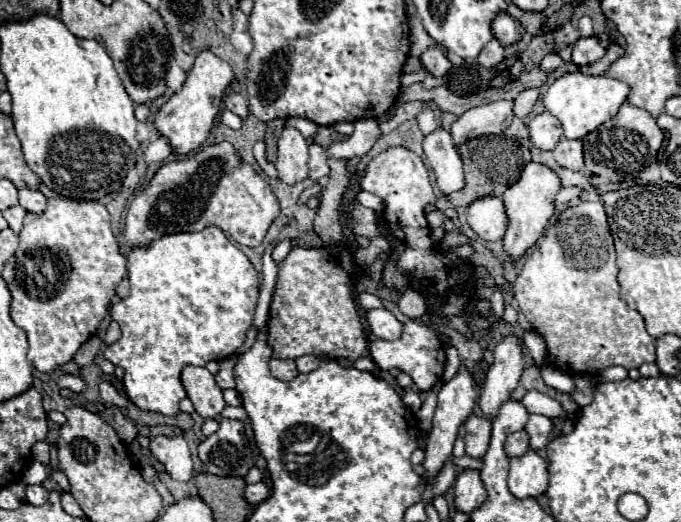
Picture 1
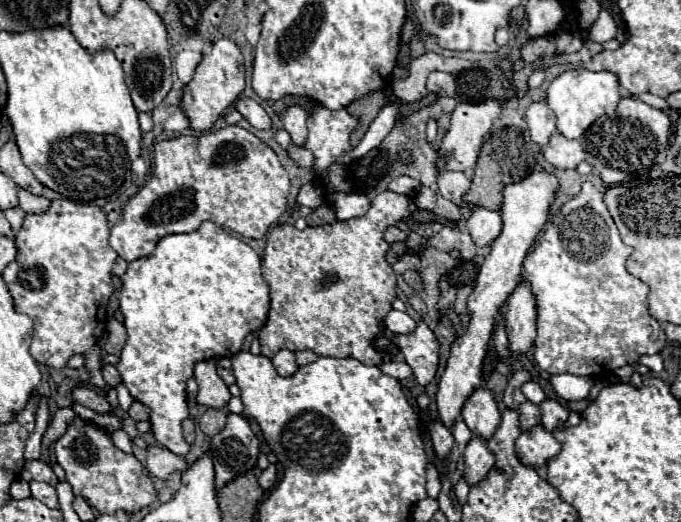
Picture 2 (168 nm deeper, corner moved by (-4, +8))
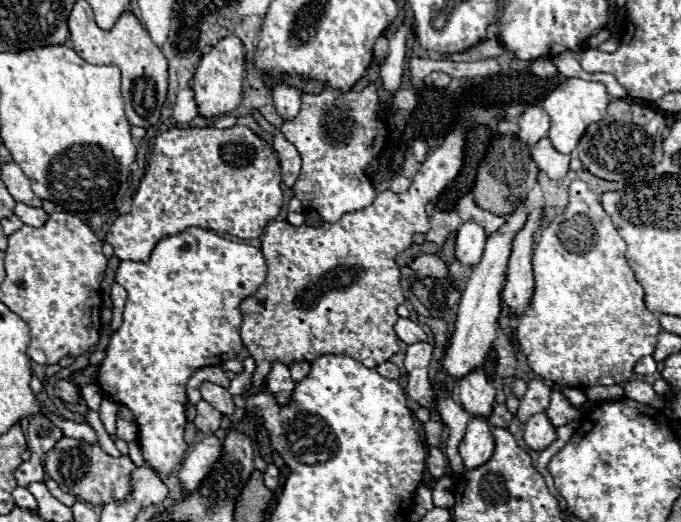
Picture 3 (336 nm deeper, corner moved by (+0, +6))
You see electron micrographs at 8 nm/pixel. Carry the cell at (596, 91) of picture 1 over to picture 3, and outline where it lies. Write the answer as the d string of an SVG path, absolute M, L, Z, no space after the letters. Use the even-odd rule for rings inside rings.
M568 78L558 88L554 88L542 104L544 110L548 112L550 120L552 120L548 138L552 140L554 148L558 152L570 154L576 148L576 144L578 144L580 136L584 134L584 130L592 122L598 122L606 116L608 104L610 104L610 96L608 96L606 86L602 82L586 82L586 80L580 80L580 78Z

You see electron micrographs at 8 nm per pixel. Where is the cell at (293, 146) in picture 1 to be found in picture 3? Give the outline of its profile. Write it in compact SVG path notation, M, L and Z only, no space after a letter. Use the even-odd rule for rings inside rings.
M276 86L272 90L276 112L282 116L282 120L294 120L300 112L300 92L290 86Z

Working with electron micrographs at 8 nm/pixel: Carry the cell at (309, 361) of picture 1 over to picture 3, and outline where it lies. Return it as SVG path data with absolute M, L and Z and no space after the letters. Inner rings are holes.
M302 360L302 362L292 362L292 364L290 364L290 374L292 374L294 382L302 380L308 372L310 372L310 364L308 364L306 360Z

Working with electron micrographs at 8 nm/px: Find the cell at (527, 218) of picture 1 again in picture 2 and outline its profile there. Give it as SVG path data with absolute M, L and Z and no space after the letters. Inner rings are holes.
M532 172L524 180L516 184L508 184L504 188L504 202L500 208L502 214L502 232L500 236L492 242L490 254L486 256L484 264L480 266L476 286L472 294L468 296L468 314L470 322L466 326L466 332L454 340L450 348L450 358L444 368L444 374L438 384L438 414L444 422L444 426L452 428L454 420L460 416L460 410L468 396L482 386L482 362L488 350L490 336L494 332L496 316L500 312L500 306L506 302L506 298L516 290L520 282L520 270L522 262L538 236L538 232L544 228L550 212L550 204L554 202L554 194L558 188L558 178L548 172Z

